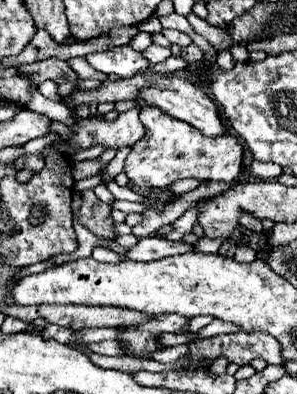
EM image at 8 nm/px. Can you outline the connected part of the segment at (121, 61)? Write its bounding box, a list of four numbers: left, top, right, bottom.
[86,48,152,78]

